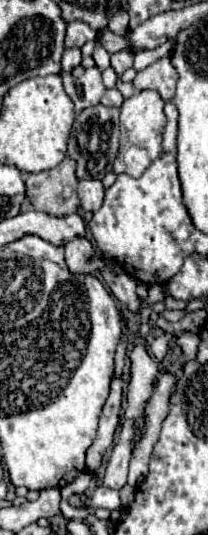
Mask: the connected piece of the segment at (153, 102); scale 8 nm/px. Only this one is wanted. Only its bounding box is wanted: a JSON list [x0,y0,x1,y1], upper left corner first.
[114,90,165,178]

